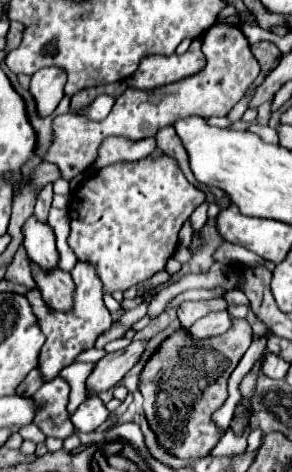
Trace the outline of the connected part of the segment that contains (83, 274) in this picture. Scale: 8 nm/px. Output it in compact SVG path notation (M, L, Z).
M76 262L76 266L70 270L70 274L76 284L76 296L74 296L72 310L68 310L68 312L56 312L54 308L50 308L42 300L42 294L38 288L32 288L30 292L26 292L26 298L32 304L32 312L36 314L38 326L40 326L42 334L46 336L46 342L44 342L44 346L40 350L40 358L38 358L38 370L40 370L40 376L44 382L54 380L62 368L74 364L78 354L92 348L96 338L112 326L112 316L102 300L102 296L104 296L102 282L96 276L94 268L86 262Z

